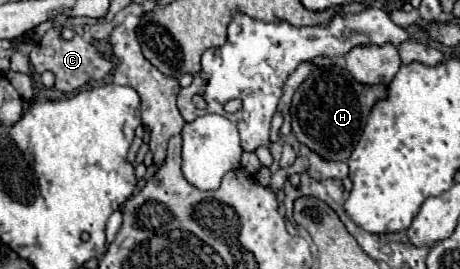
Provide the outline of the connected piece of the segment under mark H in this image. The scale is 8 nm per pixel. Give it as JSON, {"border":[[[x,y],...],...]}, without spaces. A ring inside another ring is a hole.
{"border":[[[334,62],[332,66],[316,66],[312,74],[300,84],[292,100],[292,130],[296,138],[318,152],[326,160],[348,160],[352,148],[360,140],[364,124],[368,120],[368,112],[376,100],[386,96],[384,84],[360,84],[342,62]]]}

